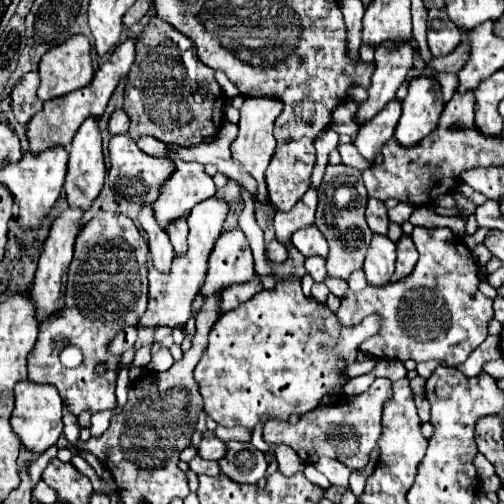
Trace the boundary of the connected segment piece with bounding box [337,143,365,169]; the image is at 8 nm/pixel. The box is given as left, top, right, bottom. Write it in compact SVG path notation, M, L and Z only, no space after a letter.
M339 143L339 145L337 145L337 151L341 153L341 159L343 159L345 165L351 165L351 167L357 167L357 169L363 169L363 167L365 167L363 157L357 153L357 149L353 149L351 143L349 143L349 145Z

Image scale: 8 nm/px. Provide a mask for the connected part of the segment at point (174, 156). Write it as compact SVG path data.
M225 123L223 129L219 131L219 135L215 137L215 141L211 143L201 143L197 147L185 149L179 145L167 145L165 149L169 151L167 157L171 161L183 159L183 161L197 161L201 165L215 165L223 175L239 181L241 185L245 185L249 189L249 193L253 193L253 189L257 189L257 185L253 185L253 177L249 177L249 173L241 171L241 165L237 165L237 161L233 161L229 145L233 143L233 139L237 137L237 127L233 123Z

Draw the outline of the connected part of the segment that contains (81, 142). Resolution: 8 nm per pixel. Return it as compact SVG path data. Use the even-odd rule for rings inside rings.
M89 117L77 131L77 135L73 137L71 143L71 151L69 151L69 169L67 169L67 177L65 177L65 195L71 207L81 207L81 209L89 209L91 201L99 195L101 187L103 187L103 179L105 179L105 163L103 163L103 151L101 151L101 131L99 131L99 119L97 117Z

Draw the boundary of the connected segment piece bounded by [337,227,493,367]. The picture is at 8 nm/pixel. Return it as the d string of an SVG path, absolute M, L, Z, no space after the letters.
M415 227L411 233L411 239L419 251L419 261L411 275L407 275L401 281L385 283L381 287L367 285L363 291L353 293L351 289L341 299L341 307L337 311L337 317L343 325L357 325L363 317L369 313L377 313L383 317L381 331L375 337L369 337L361 343L361 351L379 357L379 359L413 359L413 361L431 361L437 359L445 363L447 367L461 365L469 353L485 341L487 337L487 323L493 319L493 299L485 297L479 291L479 265L475 263L471 251L465 247L465 243L453 235L447 227L427 229L427 227Z

